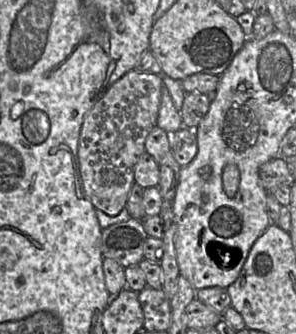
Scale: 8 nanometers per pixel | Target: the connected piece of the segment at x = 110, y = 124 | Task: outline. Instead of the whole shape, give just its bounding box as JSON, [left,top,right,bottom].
[78,70,163,216]

